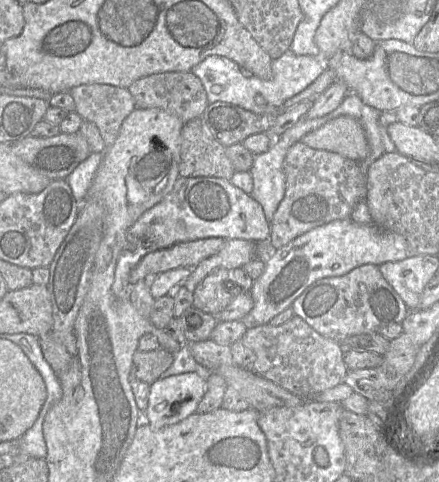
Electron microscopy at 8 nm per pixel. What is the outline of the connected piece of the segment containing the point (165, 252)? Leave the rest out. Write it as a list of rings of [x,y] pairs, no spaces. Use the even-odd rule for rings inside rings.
[[[223,237],[202,238],[178,242],[149,252],[132,269],[130,285],[144,279],[149,273],[160,274],[179,267],[193,268],[202,260],[218,253],[226,240]]]

